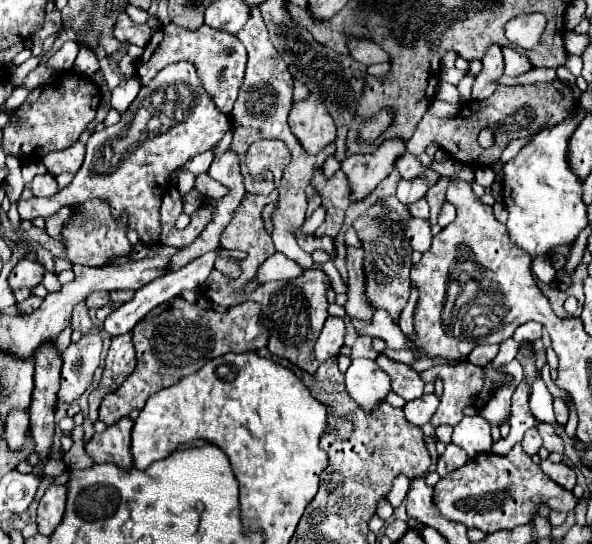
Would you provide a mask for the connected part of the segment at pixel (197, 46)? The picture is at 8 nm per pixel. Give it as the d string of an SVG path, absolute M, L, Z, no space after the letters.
M169 23L149 39L149 43L145 45L145 53L139 57L135 65L141 85L147 85L157 75L157 71L177 61L189 61L195 65L199 81L203 83L207 95L211 95L215 107L219 107L221 113L229 115L237 99L237 91L243 83L243 73L247 63L247 51L239 43L239 39L235 35L227 35L225 31L215 31L213 27L207 27L207 25L203 25L197 31L189 31Z

